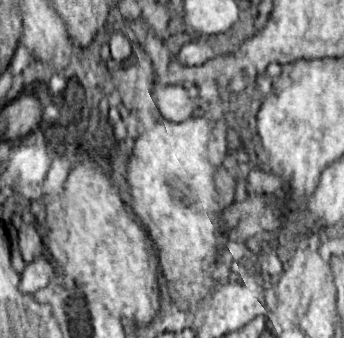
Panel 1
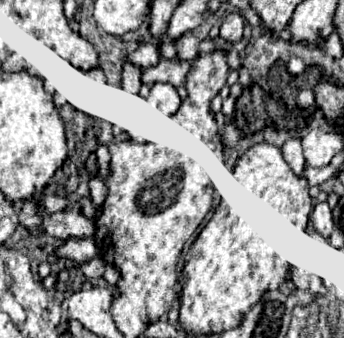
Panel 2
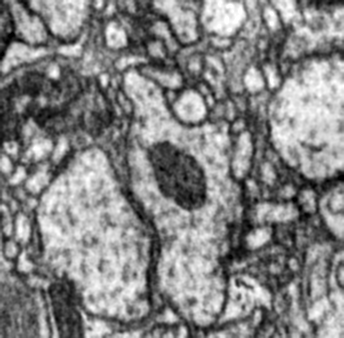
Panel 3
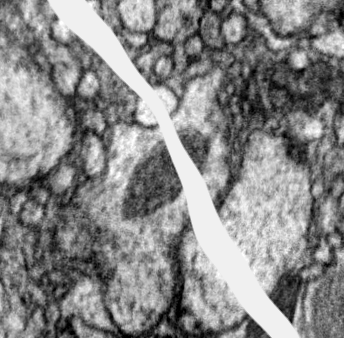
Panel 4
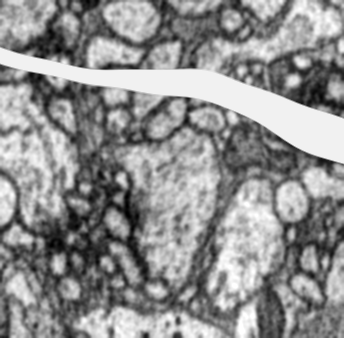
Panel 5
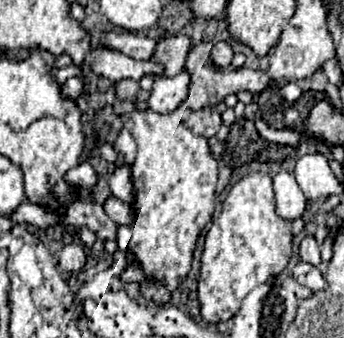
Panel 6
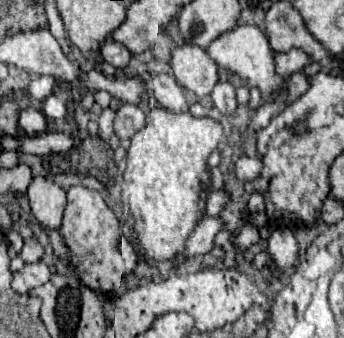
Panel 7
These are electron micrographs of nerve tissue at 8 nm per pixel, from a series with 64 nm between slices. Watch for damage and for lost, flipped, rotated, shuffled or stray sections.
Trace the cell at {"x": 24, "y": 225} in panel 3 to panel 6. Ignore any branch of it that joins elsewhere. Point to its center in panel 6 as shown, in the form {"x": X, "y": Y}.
{"x": 309, "y": 251}

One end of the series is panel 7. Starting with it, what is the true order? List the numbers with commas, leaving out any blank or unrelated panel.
7, 5, 6, 1, 2, 3, 4

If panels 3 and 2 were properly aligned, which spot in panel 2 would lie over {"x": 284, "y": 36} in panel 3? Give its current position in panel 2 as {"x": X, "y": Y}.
{"x": 58, "y": 29}

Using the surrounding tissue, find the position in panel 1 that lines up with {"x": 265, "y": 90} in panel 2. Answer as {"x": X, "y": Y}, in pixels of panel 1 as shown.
{"x": 87, "y": 108}

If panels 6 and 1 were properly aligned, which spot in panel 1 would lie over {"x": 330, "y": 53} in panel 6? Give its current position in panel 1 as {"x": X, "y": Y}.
{"x": 21, "y": 42}

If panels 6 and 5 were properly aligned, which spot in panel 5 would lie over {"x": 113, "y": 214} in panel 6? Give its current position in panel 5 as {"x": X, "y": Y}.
{"x": 103, "y": 246}

